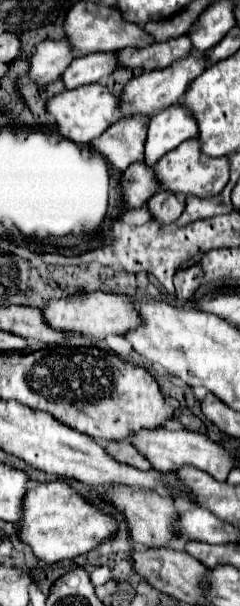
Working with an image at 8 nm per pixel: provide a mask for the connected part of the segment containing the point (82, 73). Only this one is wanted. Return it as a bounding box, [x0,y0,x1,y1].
[60,54,116,88]

